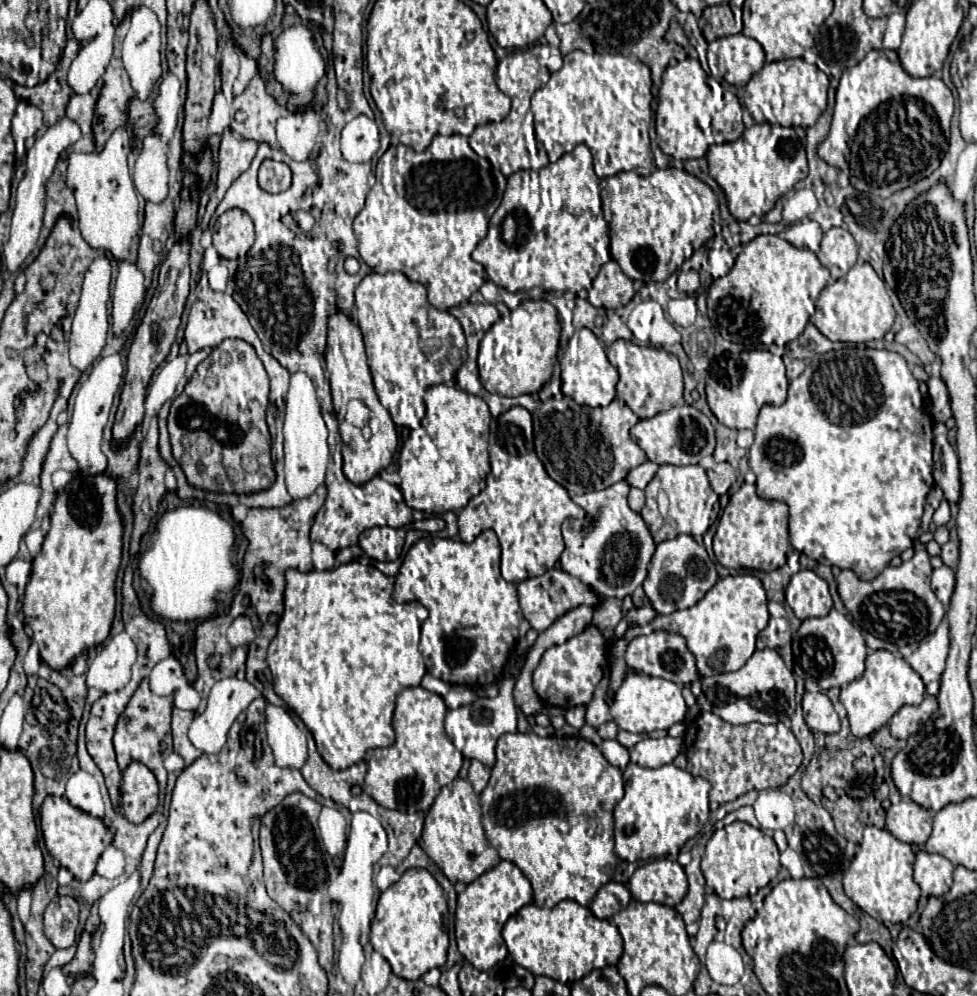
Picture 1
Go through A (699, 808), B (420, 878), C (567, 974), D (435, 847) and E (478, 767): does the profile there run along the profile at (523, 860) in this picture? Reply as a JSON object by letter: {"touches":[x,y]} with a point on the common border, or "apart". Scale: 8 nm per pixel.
{"A":{"touches":[613,818]},"B":"apart","C":{"touches":[558,903]},"D":{"touches":[484,830]},"E":{"touches":[488,781]}}

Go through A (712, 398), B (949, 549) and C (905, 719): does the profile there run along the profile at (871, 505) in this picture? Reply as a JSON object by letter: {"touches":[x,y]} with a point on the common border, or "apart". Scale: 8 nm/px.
{"A":{"touches":[760,410]},"B":"apart","C":"apart"}

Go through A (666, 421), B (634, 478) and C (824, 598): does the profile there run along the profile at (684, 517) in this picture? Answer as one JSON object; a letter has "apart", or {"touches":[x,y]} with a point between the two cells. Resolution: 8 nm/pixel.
{"A":{"touches":[678,465]},"B":{"touches":[653,477]},"C":"apart"}

